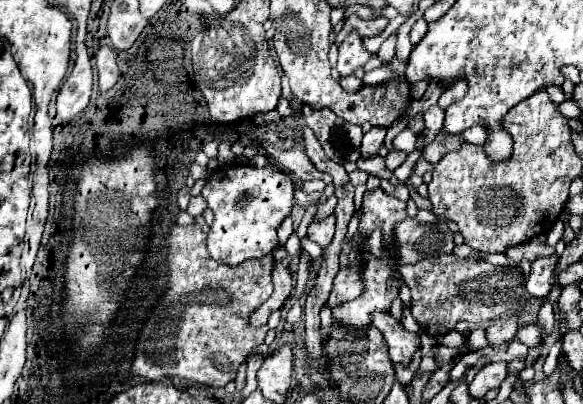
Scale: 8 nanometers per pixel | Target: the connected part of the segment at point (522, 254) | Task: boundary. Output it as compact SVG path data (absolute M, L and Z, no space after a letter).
M530 240L522 246L516 246L516 248L508 248L506 256L512 258L512 260L528 260L528 262L534 262L538 258L544 258L544 256L552 256L554 254L554 248L546 244L546 240Z

